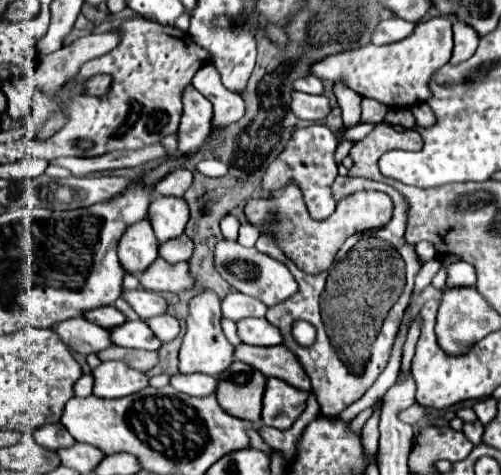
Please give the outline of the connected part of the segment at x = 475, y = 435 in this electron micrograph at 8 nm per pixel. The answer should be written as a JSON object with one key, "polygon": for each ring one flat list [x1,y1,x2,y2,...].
{"polygon":[[481,421,465,423,465,425,463,425,463,433,467,435,467,439,469,439,473,445,479,445,479,443,483,441,483,423,481,423]]}

